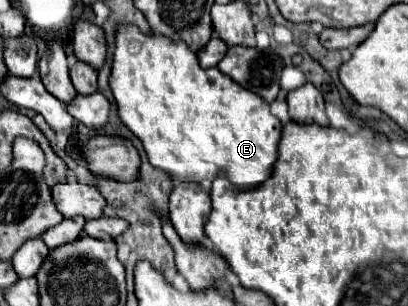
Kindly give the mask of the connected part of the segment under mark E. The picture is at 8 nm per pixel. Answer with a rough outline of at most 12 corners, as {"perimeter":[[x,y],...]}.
{"perimeter":[[119,27],[109,85],[175,181],[271,177],[281,119],[183,41]]}

